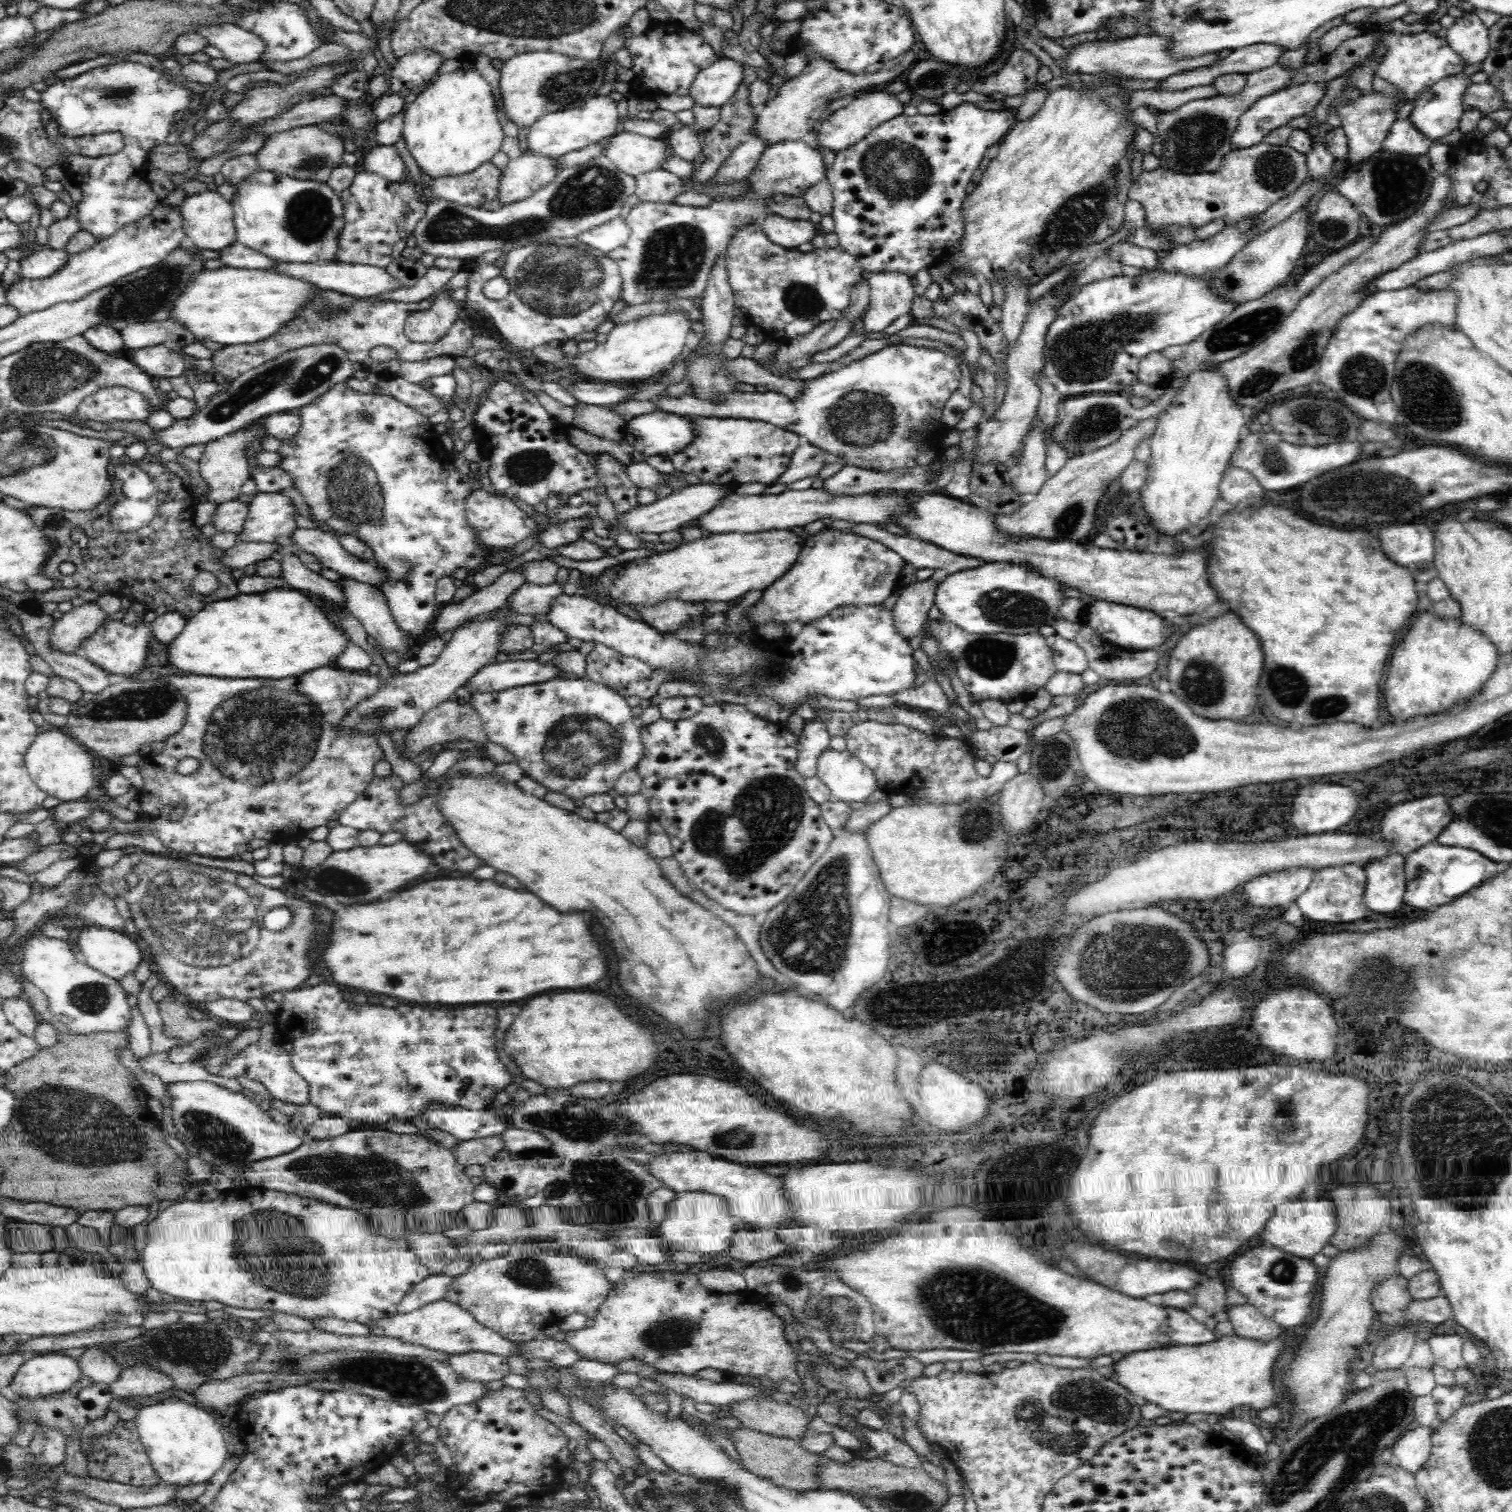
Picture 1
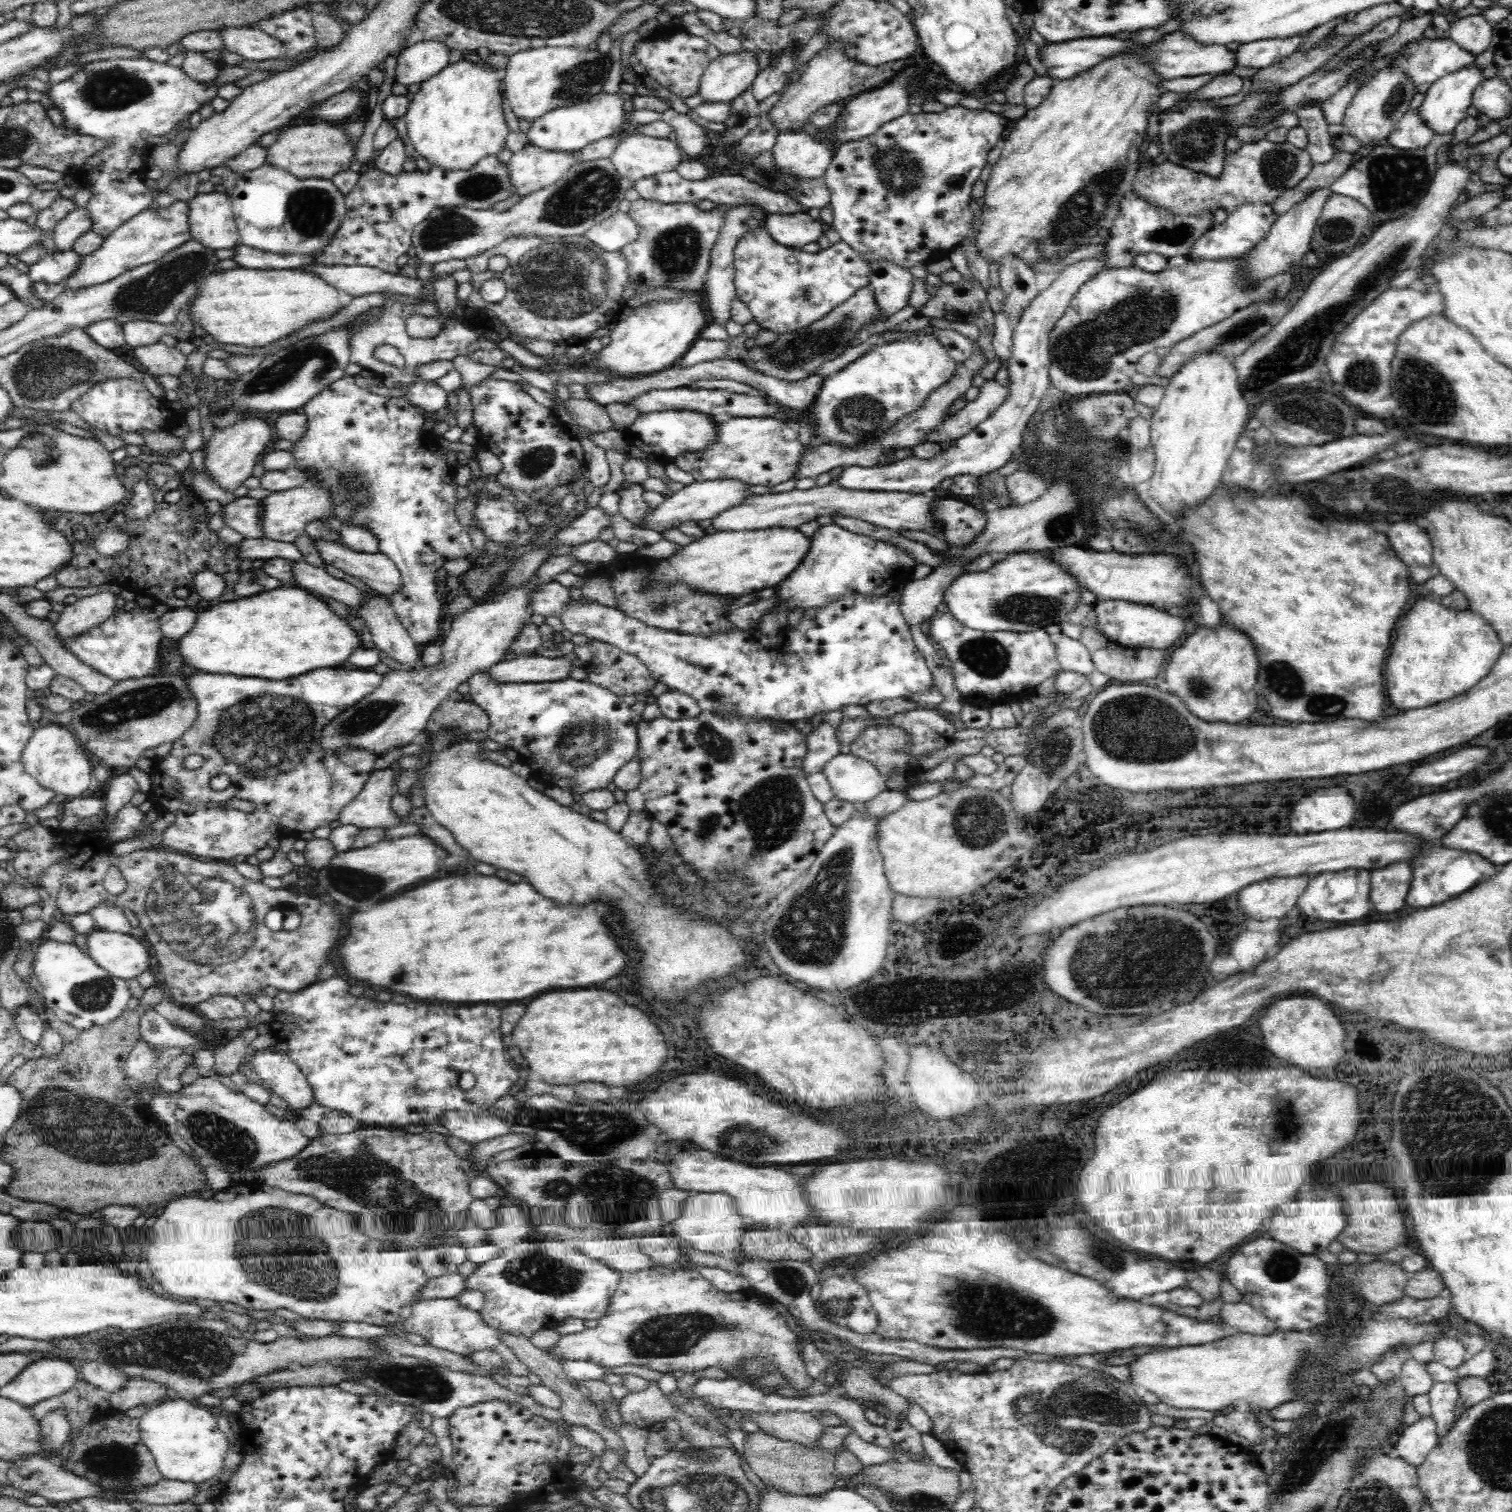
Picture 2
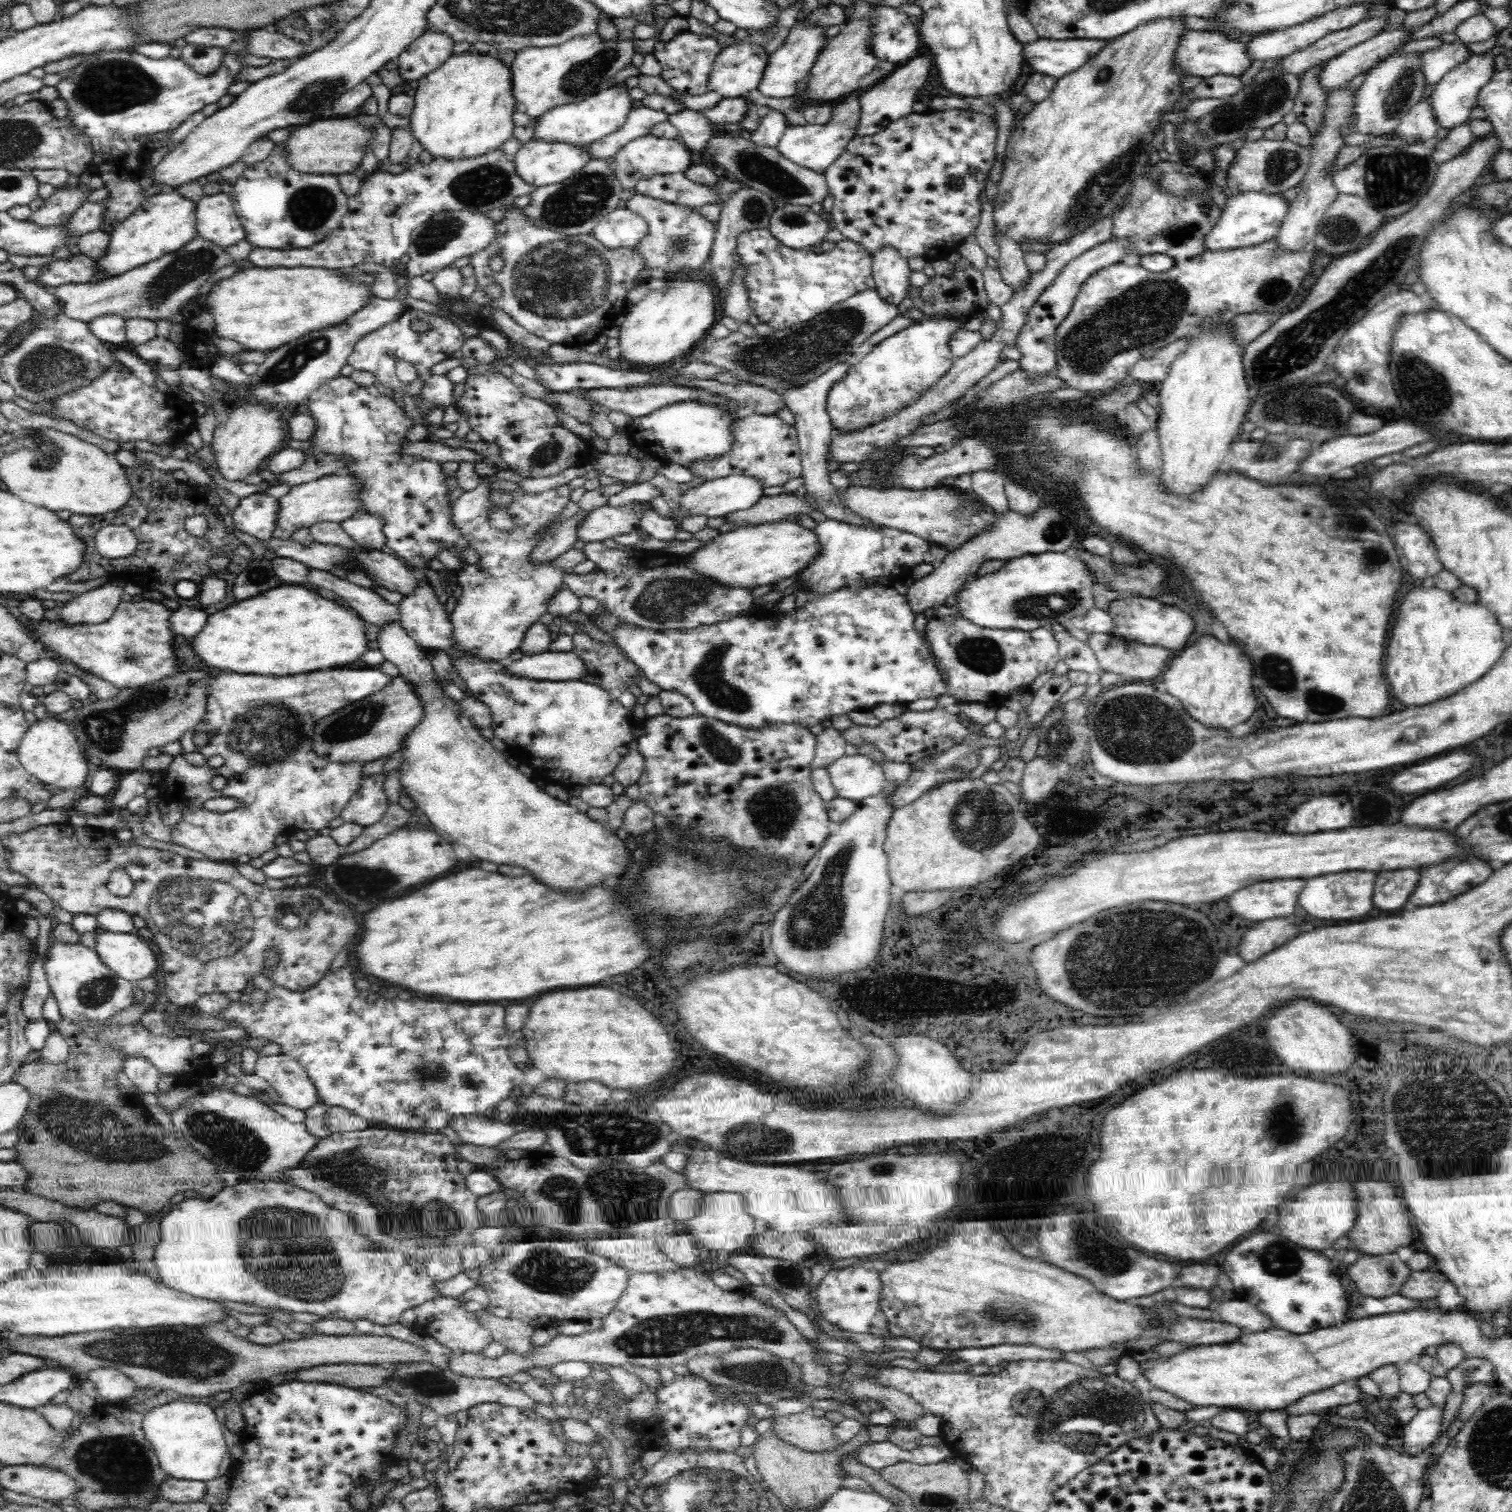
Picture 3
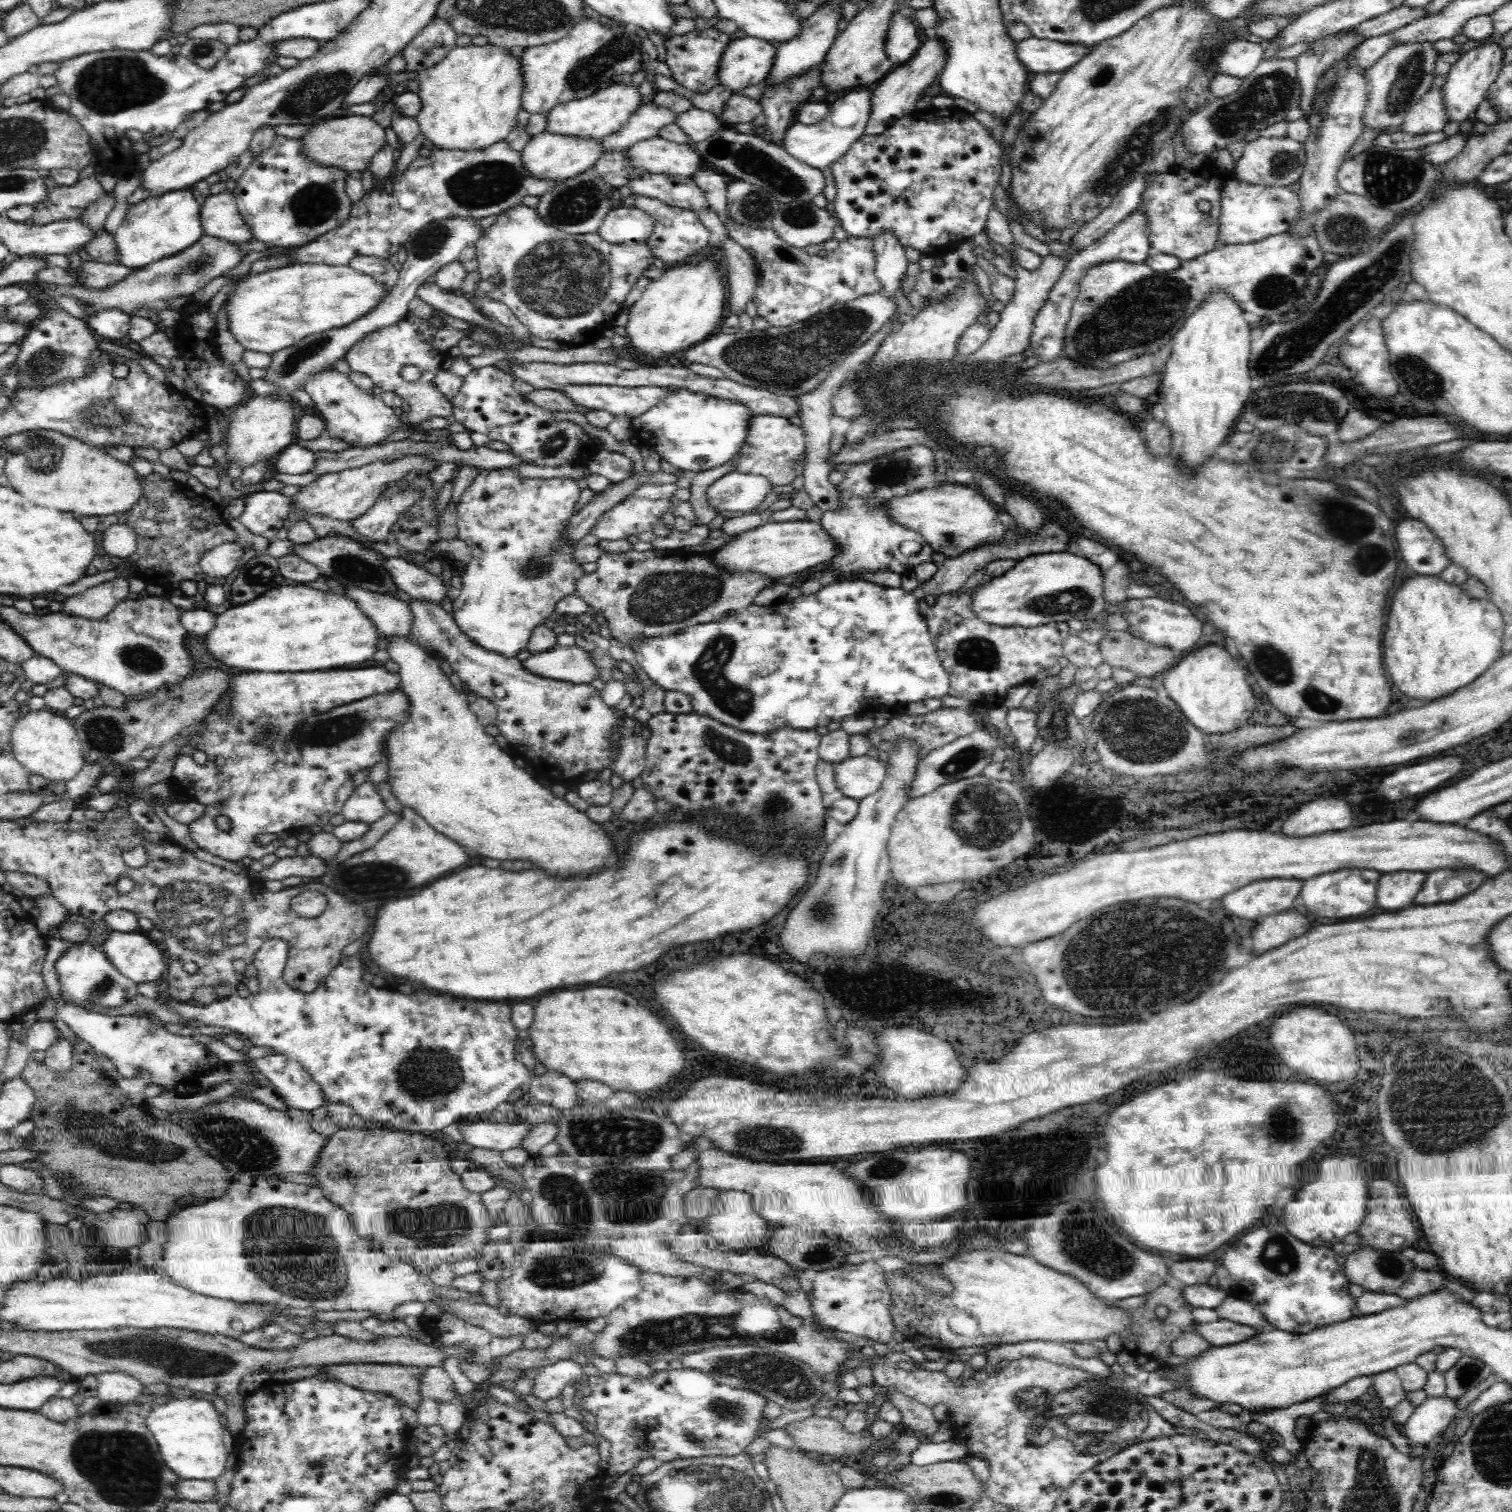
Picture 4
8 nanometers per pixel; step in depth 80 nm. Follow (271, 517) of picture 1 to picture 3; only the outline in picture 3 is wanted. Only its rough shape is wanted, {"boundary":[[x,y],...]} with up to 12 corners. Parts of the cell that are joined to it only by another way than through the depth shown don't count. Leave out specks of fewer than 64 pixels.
{"boundary":[[354,475],[291,486],[278,499],[272,537],[362,511]]}

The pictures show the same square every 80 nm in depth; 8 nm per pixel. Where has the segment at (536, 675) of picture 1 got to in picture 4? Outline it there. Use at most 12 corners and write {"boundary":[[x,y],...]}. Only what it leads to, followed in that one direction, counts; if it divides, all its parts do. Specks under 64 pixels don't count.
{"boundary":[[581,642],[530,655],[521,665],[541,678],[598,683]]}

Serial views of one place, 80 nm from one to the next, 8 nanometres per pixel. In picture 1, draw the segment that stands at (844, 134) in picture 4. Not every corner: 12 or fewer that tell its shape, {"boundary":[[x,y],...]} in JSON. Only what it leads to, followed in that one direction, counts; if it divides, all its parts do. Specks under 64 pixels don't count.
{"boundary":[[764,149],[742,197],[703,208],[641,201],[618,308],[699,301],[717,256],[825,180],[819,150]]}

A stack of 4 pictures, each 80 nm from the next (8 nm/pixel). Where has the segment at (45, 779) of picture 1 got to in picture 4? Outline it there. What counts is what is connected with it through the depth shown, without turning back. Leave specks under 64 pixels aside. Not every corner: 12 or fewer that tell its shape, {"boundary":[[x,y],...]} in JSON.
{"boundary":[[22,716],[11,748],[30,774],[68,782],[86,760],[73,724]]}

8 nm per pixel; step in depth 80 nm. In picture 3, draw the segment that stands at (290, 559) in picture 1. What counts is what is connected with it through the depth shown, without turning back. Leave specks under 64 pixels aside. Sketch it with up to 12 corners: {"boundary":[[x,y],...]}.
{"boundary":[[306,567],[305,586],[331,590],[366,622],[398,620],[398,605],[330,572]]}

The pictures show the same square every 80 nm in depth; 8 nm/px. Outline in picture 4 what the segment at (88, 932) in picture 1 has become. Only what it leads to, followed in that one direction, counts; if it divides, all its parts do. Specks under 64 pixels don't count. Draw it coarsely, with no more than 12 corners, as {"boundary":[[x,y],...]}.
{"boundary":[[108,932],[100,947],[136,984],[166,970],[162,950],[142,933]]}

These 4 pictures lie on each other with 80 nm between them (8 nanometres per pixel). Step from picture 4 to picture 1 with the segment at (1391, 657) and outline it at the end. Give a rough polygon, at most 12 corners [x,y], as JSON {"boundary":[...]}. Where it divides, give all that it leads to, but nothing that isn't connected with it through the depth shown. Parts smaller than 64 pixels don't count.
{"boundary":[[1420,612],[1381,704],[1400,722],[1480,691],[1498,659],[1460,618]]}

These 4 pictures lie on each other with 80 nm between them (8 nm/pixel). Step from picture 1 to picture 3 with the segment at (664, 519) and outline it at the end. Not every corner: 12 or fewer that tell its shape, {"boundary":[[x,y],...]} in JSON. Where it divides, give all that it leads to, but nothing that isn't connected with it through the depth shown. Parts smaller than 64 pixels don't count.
{"boundary":[[730,475],[690,485],[666,519],[750,508],[762,483]]}

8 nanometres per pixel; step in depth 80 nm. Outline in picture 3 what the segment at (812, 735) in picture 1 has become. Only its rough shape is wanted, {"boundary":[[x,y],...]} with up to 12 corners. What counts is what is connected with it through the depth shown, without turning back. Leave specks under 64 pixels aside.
{"boundary":[[834,727],[816,734],[810,768],[827,767],[844,756],[844,739]]}

